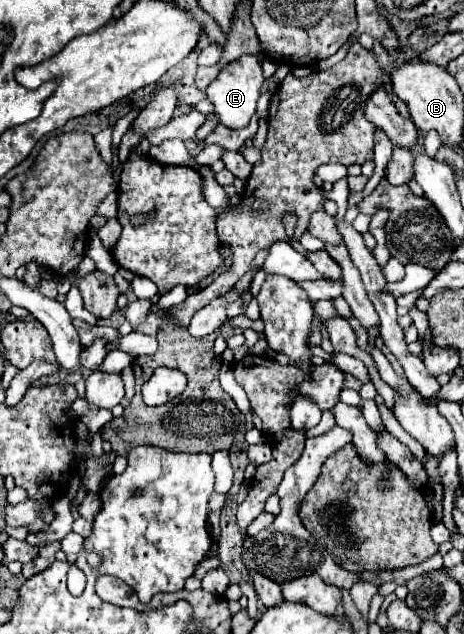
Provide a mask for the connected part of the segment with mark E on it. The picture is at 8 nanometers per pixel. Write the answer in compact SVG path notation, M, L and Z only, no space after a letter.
M241 56L227 66L221 68L219 76L209 84L207 88L207 98L215 106L215 114L219 116L221 124L227 128L245 128L251 120L251 116L257 110L257 100L259 100L259 88L263 84L263 70L257 60L257 56Z

